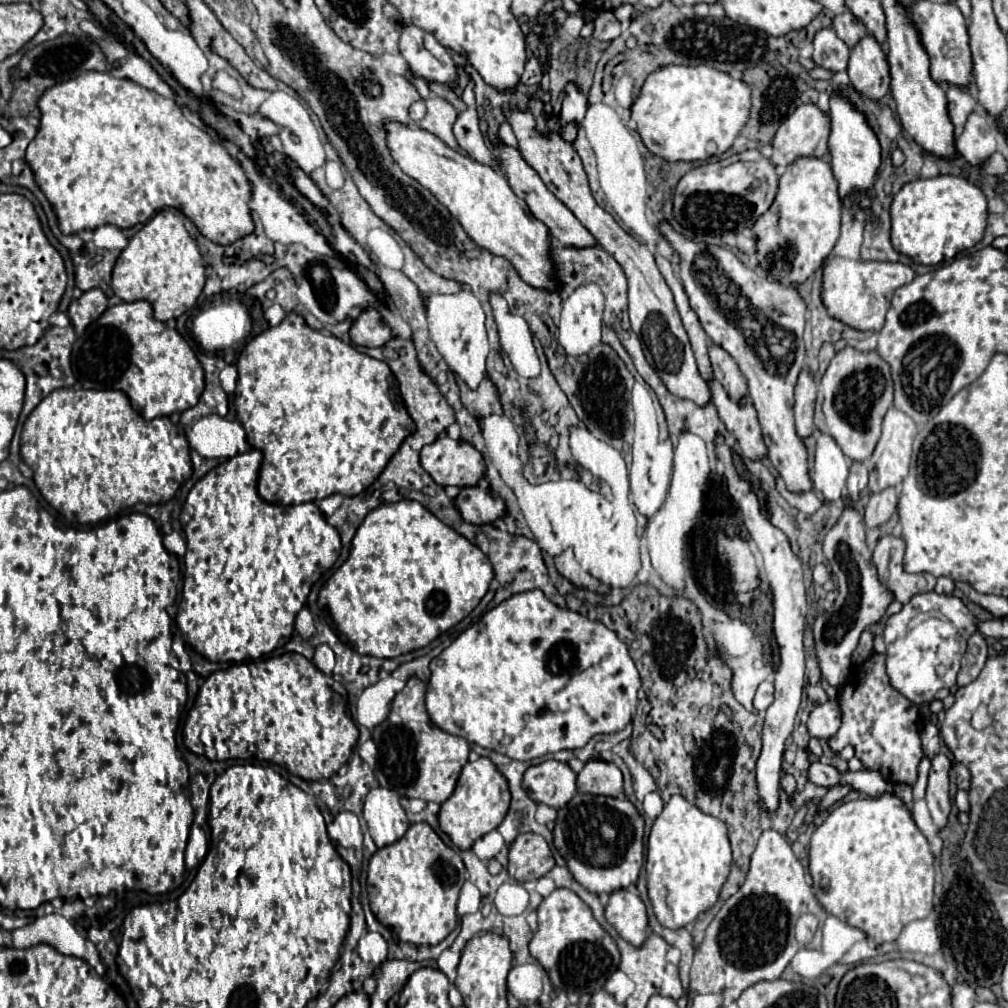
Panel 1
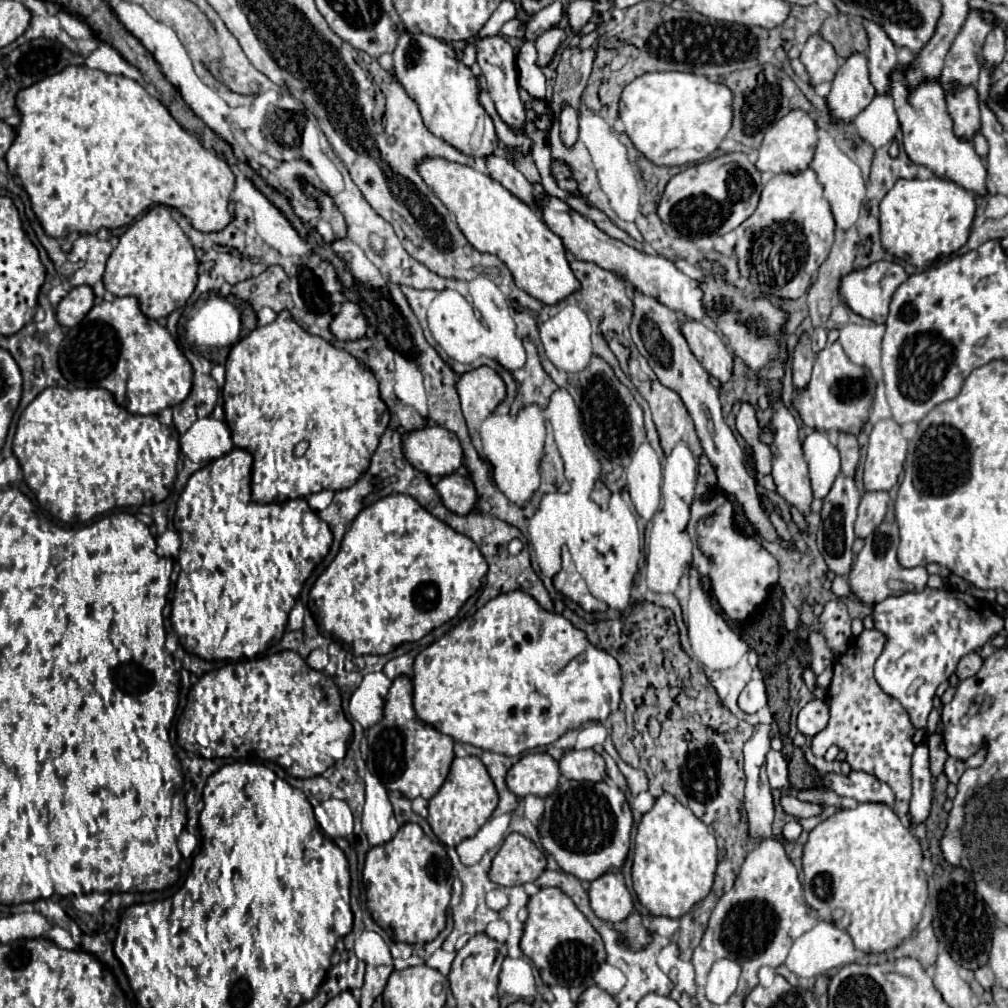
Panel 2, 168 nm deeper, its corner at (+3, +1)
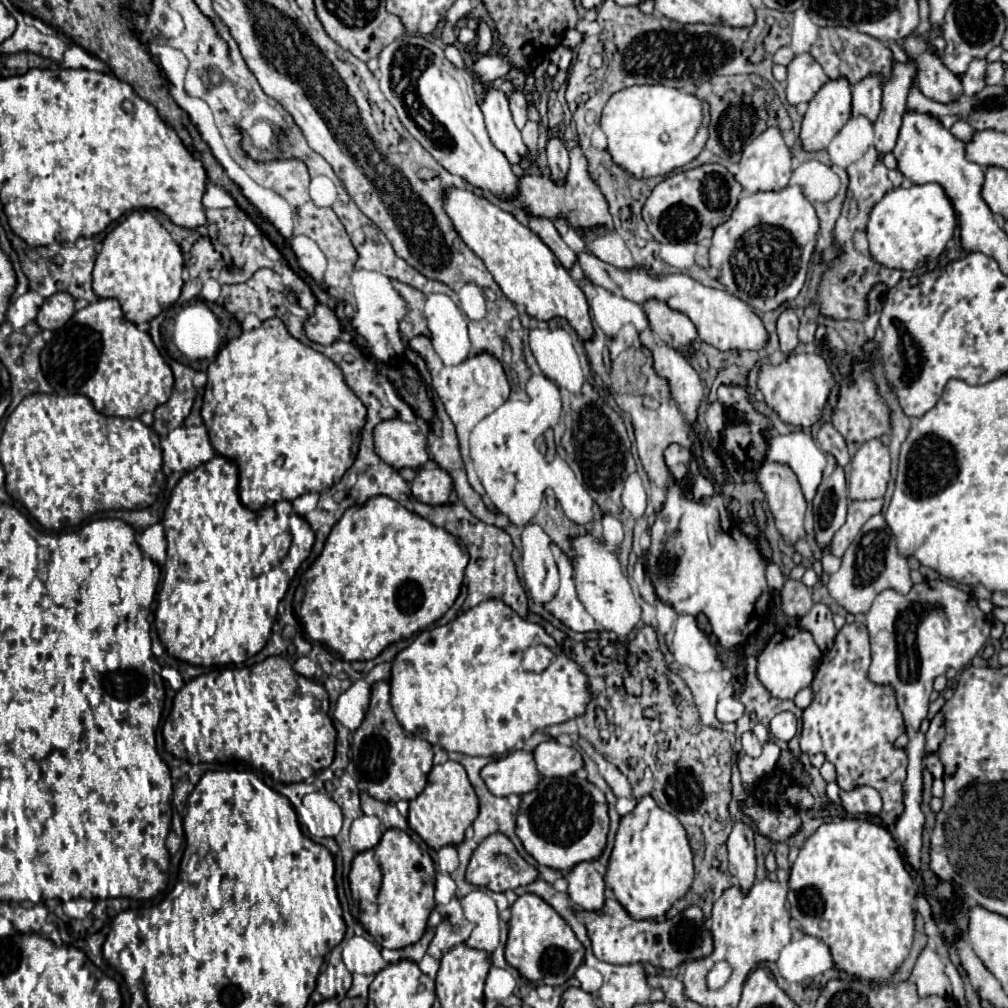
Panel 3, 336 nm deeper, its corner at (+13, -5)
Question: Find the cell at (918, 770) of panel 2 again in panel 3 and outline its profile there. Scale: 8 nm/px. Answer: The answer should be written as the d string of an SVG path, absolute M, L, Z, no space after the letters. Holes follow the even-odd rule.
M932 580L916 584L908 594L884 590L866 614L866 626L872 646L872 664L868 670L868 678L874 684L888 684L894 688L896 702L904 716L904 726L908 734L908 776L904 782L904 812L894 826L894 836L898 846L906 852L908 862L918 868L924 828L924 814L920 810L924 734L920 732L920 724L928 714L932 682L940 674L946 674L946 670L950 668L966 668L990 636L992 622L978 608L976 598L972 594L966 594L950 582Z

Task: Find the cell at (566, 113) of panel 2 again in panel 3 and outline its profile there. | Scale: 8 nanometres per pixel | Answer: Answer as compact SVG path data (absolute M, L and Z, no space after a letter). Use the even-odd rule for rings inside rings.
M558 136L550 138L546 146L546 154L548 154L548 168L552 172L552 178L562 182L568 172L568 150L564 142Z

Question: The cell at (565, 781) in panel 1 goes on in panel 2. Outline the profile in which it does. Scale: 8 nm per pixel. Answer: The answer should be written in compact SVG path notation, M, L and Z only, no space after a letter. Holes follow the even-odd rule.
M526 754L522 756L506 774L506 784L510 792L524 798L526 794L548 796L558 788L558 762L550 754Z

